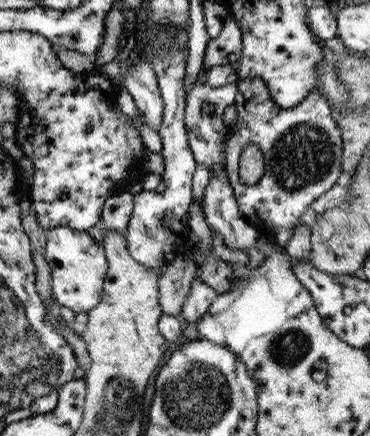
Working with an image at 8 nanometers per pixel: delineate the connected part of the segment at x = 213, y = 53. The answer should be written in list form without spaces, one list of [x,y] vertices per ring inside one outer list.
[[[229,16],[219,36],[207,42],[203,66],[211,68],[239,61],[242,57],[242,41],[243,34],[236,18]]]

